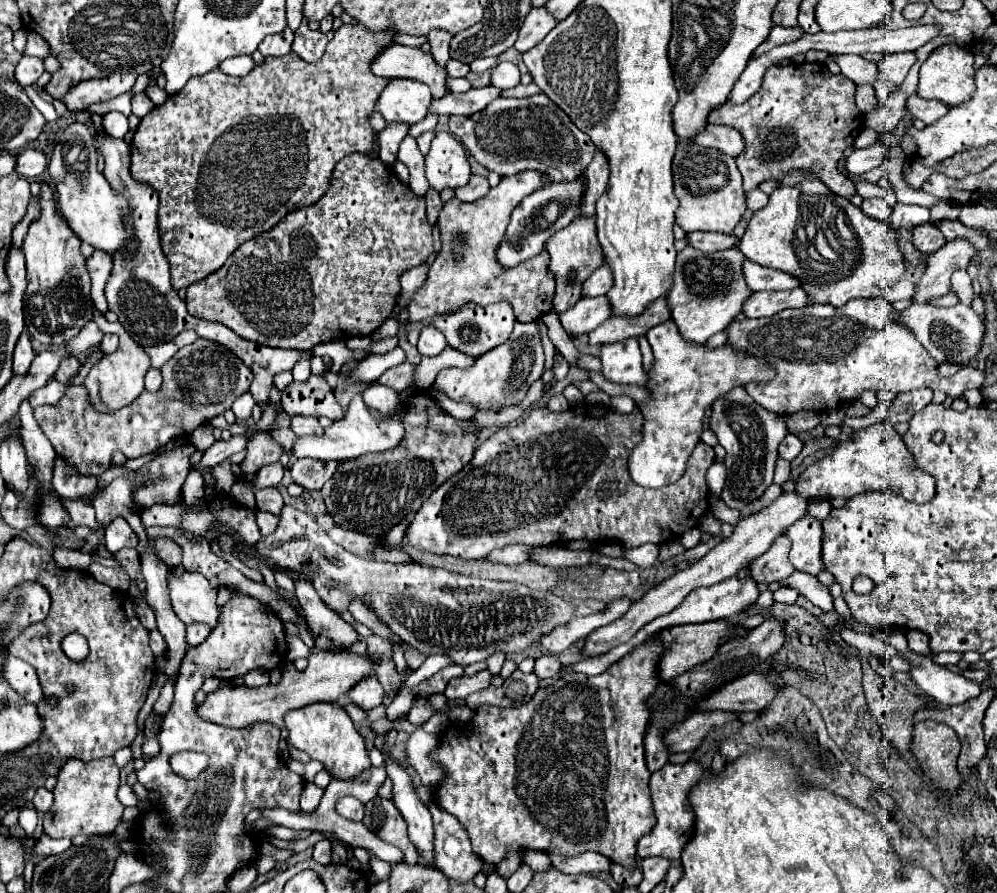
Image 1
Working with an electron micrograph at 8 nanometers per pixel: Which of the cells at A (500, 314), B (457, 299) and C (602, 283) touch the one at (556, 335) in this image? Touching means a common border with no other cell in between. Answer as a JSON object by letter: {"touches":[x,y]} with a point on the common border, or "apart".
{"A":"apart","B":{"touches":[543,313]},"C":"apart"}

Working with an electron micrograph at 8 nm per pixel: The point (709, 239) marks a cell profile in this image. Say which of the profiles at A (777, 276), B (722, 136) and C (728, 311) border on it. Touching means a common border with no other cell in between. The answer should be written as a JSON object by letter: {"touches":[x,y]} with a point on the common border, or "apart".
{"A":"apart","B":"apart","C":{"touches":[709,253]}}

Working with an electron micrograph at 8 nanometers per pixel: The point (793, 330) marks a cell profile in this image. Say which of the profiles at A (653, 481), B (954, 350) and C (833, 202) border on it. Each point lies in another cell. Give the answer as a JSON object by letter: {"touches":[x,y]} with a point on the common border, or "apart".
{"A":{"touches":[760,359]},"B":{"touches":[915,338]},"C":{"touches":[847,301]}}

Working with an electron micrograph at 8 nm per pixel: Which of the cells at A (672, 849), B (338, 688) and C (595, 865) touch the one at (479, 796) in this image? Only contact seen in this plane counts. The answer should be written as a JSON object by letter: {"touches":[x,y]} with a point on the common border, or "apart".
{"A":{"touches":[654,817]},"B":"apart","C":{"touches":[581,853]}}

